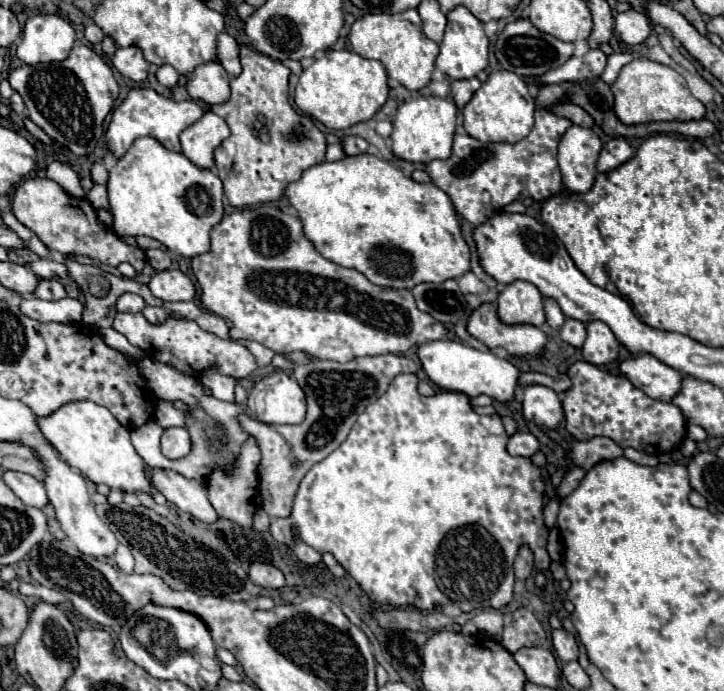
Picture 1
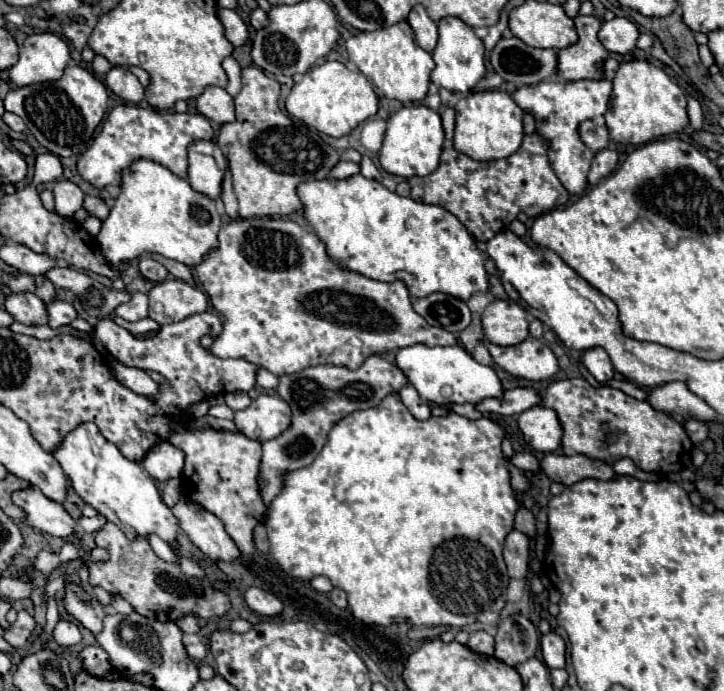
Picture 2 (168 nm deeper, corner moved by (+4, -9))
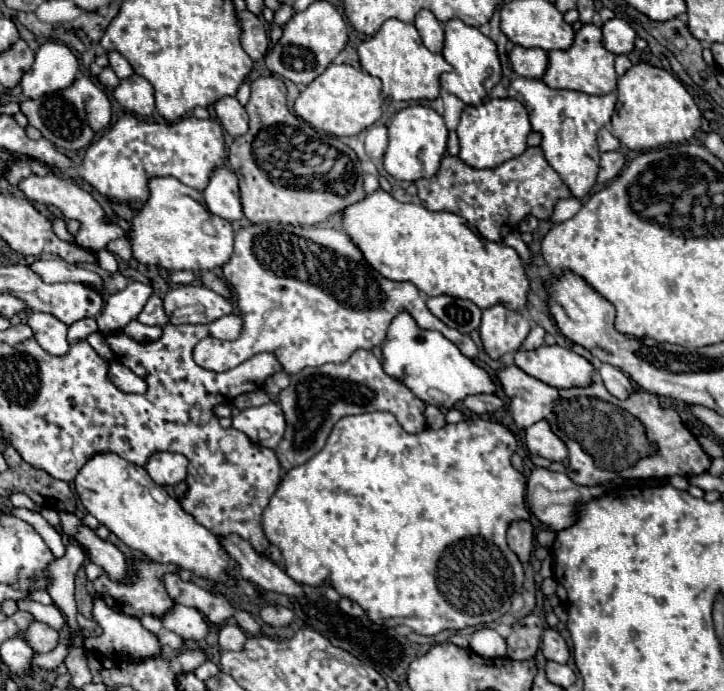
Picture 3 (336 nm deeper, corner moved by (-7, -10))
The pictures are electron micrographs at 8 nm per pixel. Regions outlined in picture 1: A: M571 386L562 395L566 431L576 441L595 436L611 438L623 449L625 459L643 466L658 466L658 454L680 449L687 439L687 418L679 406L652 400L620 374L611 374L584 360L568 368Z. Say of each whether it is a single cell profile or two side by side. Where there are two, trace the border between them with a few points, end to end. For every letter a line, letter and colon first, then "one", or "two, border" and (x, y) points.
A: two, border (623, 449), (630, 446), (657, 456)

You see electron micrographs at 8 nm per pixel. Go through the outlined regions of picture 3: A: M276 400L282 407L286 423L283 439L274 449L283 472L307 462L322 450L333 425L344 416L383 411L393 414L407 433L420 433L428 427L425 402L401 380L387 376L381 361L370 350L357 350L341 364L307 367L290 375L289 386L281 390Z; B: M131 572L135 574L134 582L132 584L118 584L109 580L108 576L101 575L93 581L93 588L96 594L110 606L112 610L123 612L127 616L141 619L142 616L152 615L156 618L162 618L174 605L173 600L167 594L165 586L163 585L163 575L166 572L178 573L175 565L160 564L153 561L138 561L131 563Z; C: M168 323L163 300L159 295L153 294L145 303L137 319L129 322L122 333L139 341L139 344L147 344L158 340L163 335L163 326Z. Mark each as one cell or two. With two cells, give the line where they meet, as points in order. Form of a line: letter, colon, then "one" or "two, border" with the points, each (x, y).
A: one
B: one
C: two, border (135, 319), (147, 325), (160, 325), (162, 327)

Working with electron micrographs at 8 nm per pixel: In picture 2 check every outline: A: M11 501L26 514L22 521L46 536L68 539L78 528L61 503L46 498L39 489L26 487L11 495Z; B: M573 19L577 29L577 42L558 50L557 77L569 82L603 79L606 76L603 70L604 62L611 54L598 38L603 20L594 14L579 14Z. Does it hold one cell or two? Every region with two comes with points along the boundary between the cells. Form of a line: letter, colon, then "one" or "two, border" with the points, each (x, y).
A: one
B: one

